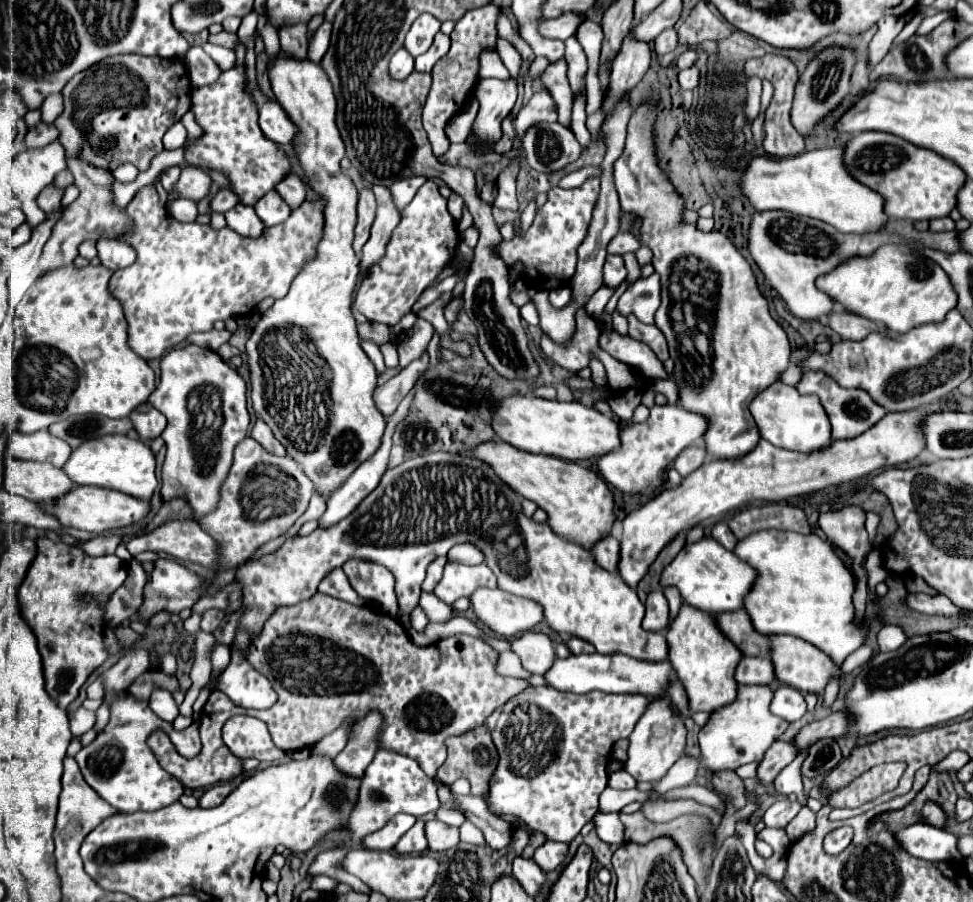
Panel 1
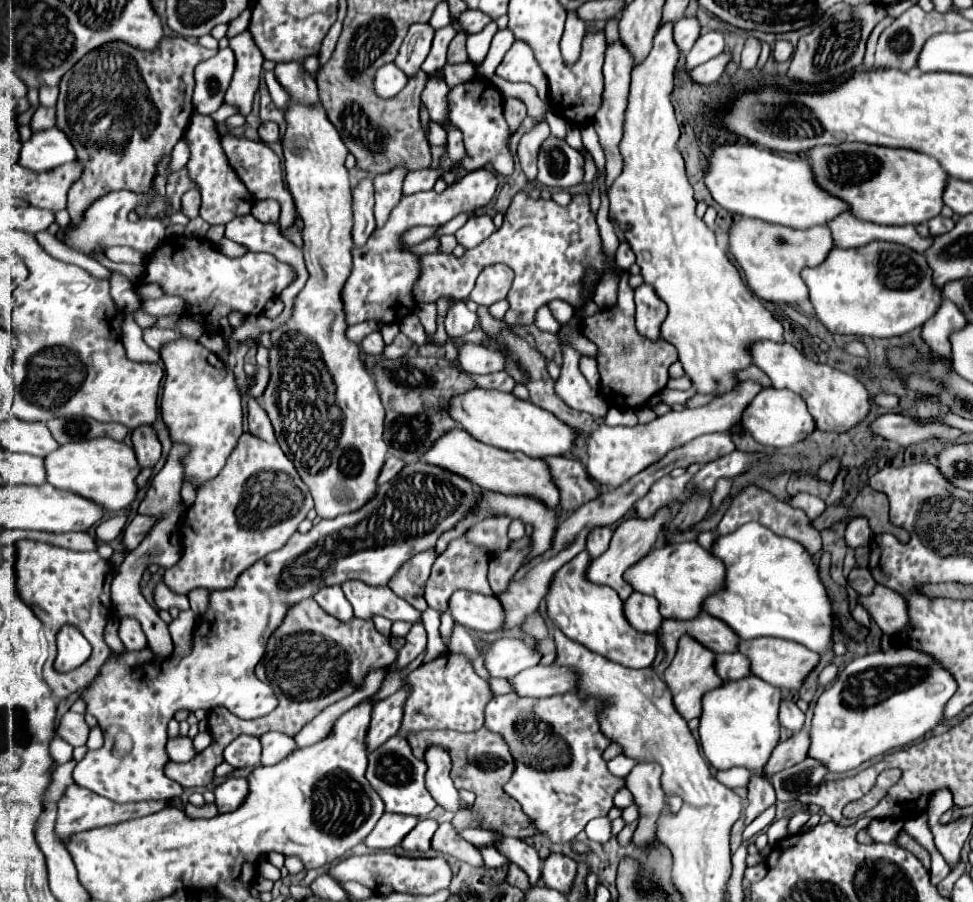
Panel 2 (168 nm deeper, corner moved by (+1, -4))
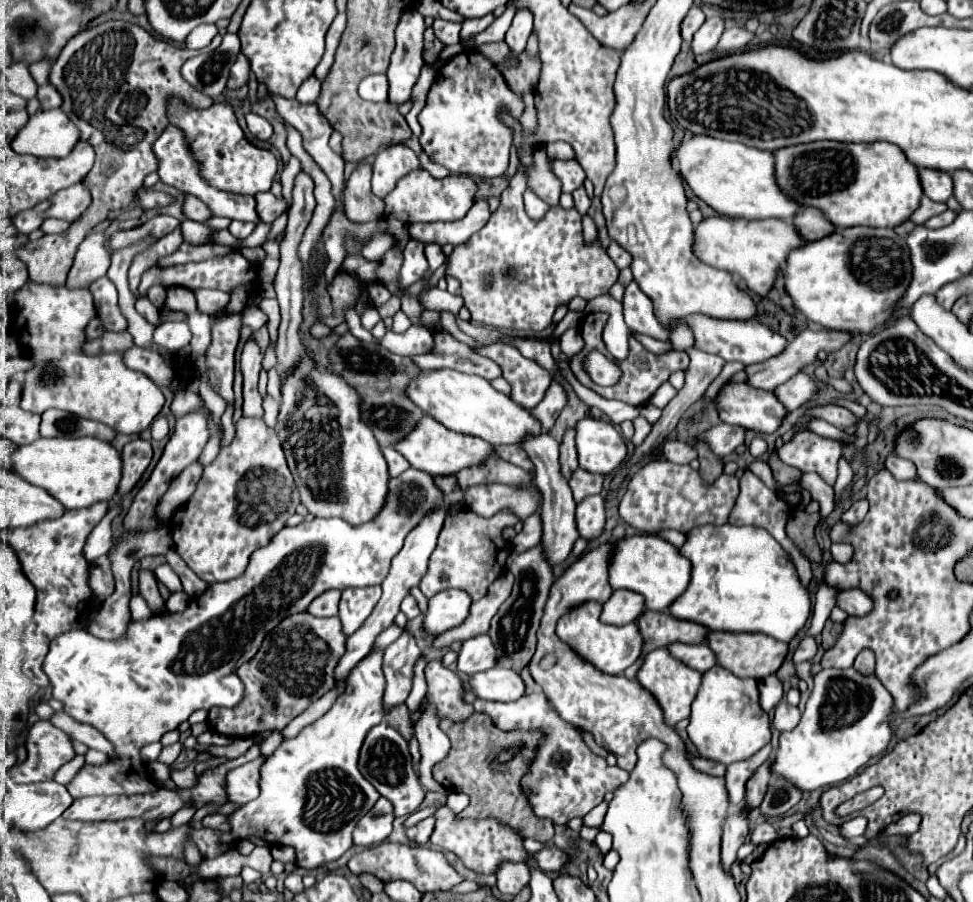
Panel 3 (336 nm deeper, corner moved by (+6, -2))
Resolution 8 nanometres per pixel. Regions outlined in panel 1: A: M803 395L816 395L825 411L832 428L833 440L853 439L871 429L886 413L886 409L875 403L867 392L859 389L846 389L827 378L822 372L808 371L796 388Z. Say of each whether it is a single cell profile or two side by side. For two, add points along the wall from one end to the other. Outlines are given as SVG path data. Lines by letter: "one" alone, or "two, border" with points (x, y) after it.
A: one

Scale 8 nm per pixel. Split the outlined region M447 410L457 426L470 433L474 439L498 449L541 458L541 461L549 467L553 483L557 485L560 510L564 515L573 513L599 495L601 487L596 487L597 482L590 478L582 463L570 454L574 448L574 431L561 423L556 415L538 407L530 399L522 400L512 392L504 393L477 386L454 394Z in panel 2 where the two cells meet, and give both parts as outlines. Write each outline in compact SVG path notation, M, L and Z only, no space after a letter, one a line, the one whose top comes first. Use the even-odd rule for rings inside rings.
M482 387L467 388L454 394L447 406L457 426L486 445L511 452L521 452L535 458L567 456L574 448L575 434L570 427L550 411L542 409L530 399L518 399L512 392Z
M571 454L541 458L549 467L553 483L557 485L560 505L564 515L573 513L599 495L601 487L590 478L585 467Z

